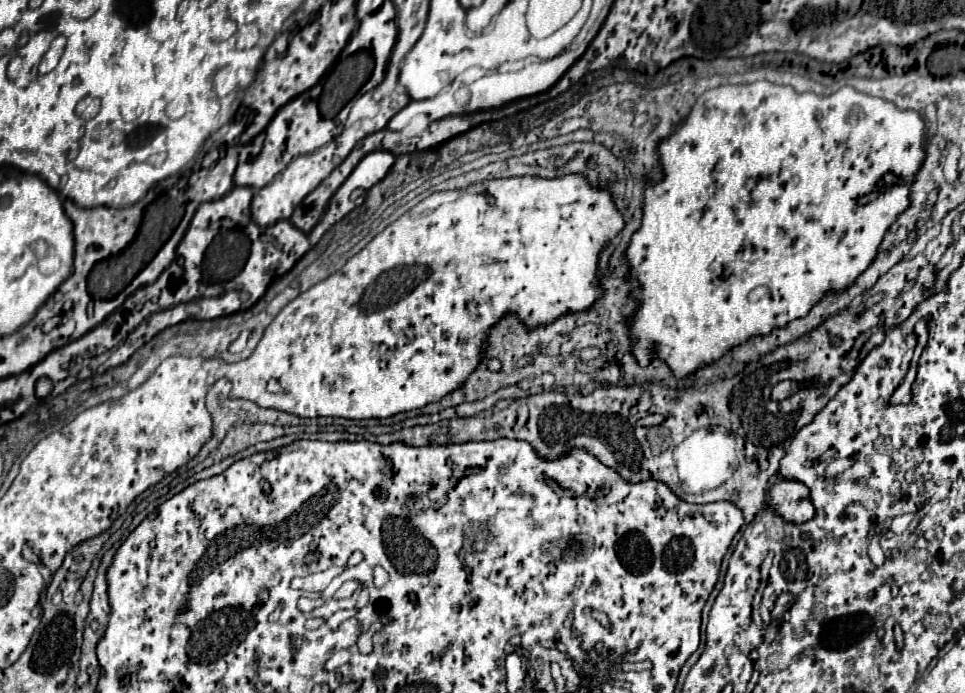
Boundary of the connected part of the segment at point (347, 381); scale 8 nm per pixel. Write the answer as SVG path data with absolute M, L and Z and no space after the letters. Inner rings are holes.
M566 175L556 179L540 179L540 177L510 177L510 179L490 179L482 183L474 183L466 189L452 189L432 193L422 199L394 223L390 223L384 231L380 231L360 253L352 255L342 269L316 283L308 291L300 293L282 311L274 317L274 321L266 327L258 347L254 353L238 363L220 365L220 377L228 377L232 383L232 397L254 401L256 405L278 409L284 413L292 413L298 417L344 417L344 419L386 419L396 413L420 409L428 403L442 399L464 383L464 379L472 373L472 367L480 363L480 343L484 335L488 335L490 327L506 313L516 311L520 319L528 327L546 325L564 315L564 311L584 311L596 303L596 255L602 251L604 243L616 235L624 227L624 219L616 211L612 197L608 191L596 191L588 187L584 175ZM278 381L278 391L270 393L268 383Z

